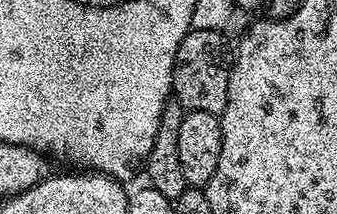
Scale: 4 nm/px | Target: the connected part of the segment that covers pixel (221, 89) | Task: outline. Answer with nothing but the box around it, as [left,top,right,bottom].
[171,28,233,117]

